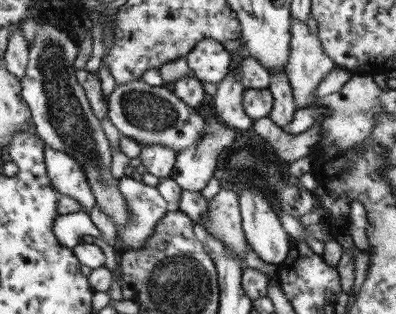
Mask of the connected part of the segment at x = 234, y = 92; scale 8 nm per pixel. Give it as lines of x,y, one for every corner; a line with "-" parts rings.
243,36
238,38
242,41
241,49
237,55
233,55
233,66
231,73
225,80
219,83
217,95
215,96
215,110
217,115
232,128
246,130
251,128
253,119
246,114
245,92
246,87
241,83
239,64
249,56
245,50

